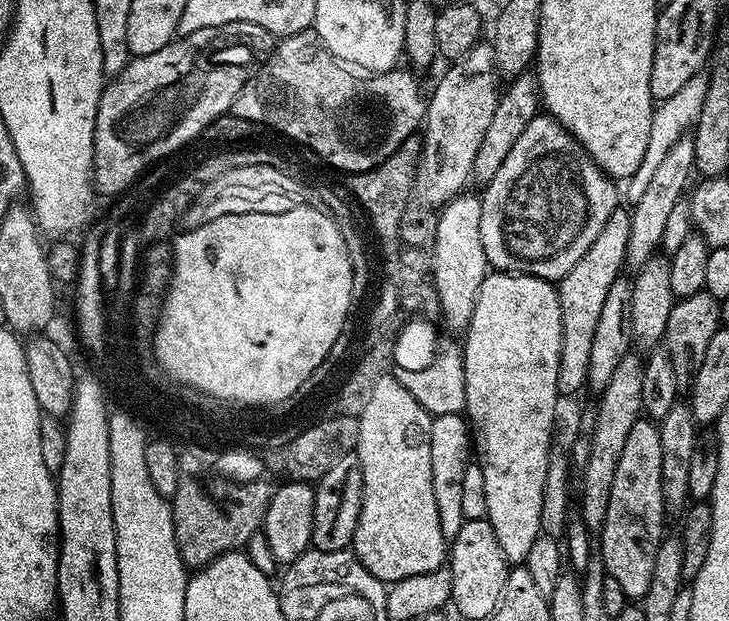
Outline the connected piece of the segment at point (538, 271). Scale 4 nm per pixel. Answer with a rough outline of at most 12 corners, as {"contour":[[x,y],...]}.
{"contour":[[537,114],[480,196],[493,269],[558,282],[617,181]]}

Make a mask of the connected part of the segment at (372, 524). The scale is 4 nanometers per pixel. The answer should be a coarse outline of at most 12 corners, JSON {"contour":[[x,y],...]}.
{"contour":[[380,376],[351,551],[391,586],[446,560],[429,416]]}

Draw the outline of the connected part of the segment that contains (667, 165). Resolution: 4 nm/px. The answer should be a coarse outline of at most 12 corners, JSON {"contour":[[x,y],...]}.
{"contour":[[685,134],[647,177],[630,208],[624,263],[655,255],[670,210],[694,176]]}

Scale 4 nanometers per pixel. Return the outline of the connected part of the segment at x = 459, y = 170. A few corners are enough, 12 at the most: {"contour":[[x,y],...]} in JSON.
{"contour":[[491,43],[427,97],[414,195],[443,206],[472,180],[498,95]]}

